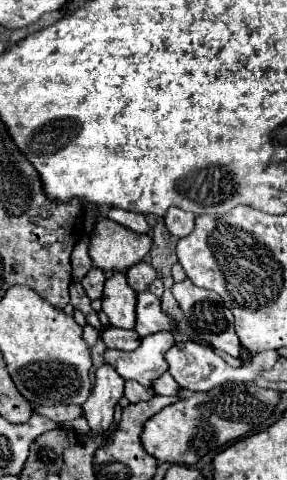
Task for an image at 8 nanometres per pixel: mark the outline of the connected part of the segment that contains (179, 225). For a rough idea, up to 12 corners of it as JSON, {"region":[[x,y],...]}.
{"region":[[171,207],[165,225],[171,235],[185,237],[195,227],[195,215]]}

